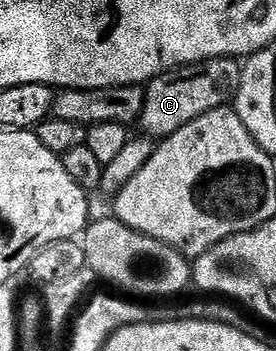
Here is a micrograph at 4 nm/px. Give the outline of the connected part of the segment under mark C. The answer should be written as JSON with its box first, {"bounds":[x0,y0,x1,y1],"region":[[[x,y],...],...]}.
{"bounds":[138,58,242,140],"region":[[[210,58],[204,62],[194,62],[191,66],[176,66],[174,70],[159,74],[146,83],[143,92],[145,104],[138,121],[138,125],[143,126],[142,133],[152,140],[171,138],[173,132],[185,128],[189,120],[197,120],[197,116],[205,116],[205,112],[213,112],[213,108],[231,106],[241,88],[242,75],[242,65],[234,58]]]}

